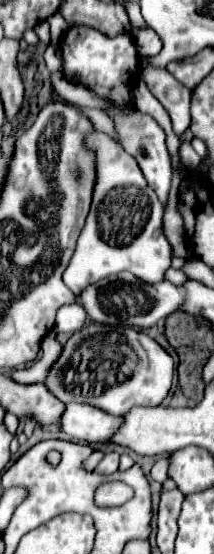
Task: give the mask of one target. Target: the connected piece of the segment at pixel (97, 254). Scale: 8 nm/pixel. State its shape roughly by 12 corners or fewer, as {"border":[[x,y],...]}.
{"border":[[87,134],[93,202],[63,282],[77,296],[123,270],[161,282],[163,204],[137,160]]}

